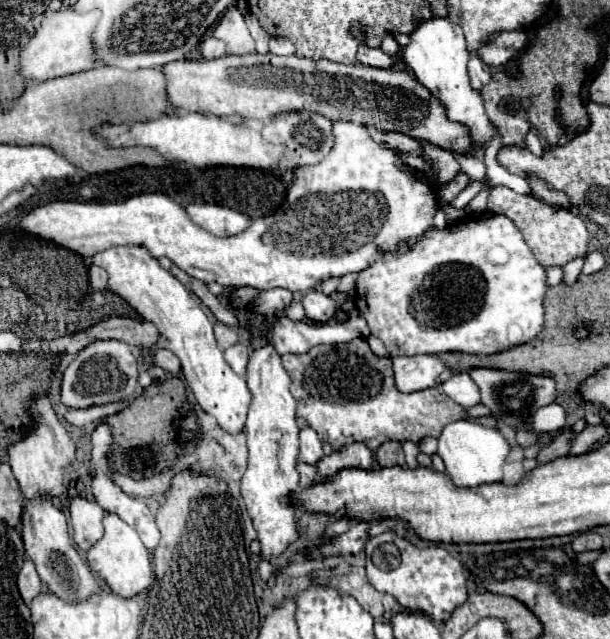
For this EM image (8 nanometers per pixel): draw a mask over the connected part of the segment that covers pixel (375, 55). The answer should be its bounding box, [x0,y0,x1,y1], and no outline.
[359,45,399,69]

